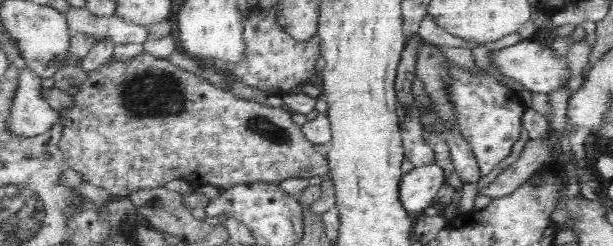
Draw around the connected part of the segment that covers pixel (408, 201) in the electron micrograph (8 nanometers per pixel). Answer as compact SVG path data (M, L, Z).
M435 163L428 166L414 167L404 174L400 186L402 205L406 211L416 217L432 207L442 186L446 184L444 170Z

